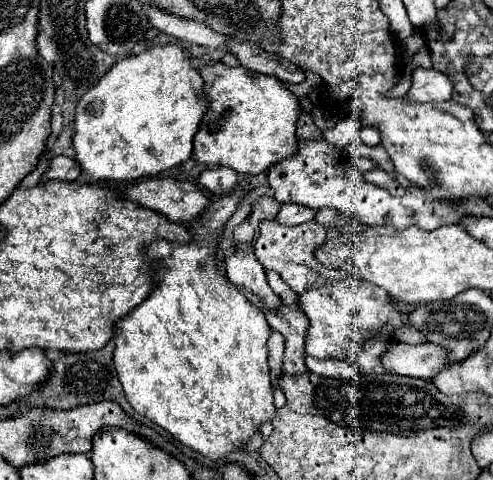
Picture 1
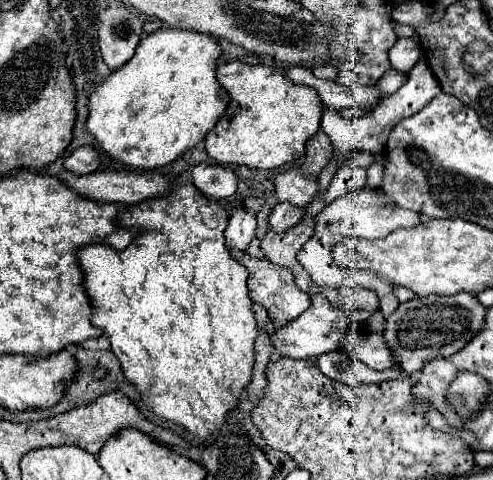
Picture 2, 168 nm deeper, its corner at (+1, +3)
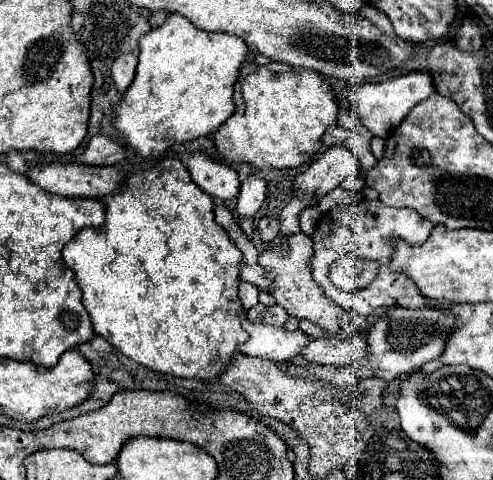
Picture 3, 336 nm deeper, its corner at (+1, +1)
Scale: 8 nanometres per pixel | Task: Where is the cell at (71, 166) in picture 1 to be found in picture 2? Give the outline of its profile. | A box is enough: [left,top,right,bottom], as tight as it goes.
[63,147,99,175]

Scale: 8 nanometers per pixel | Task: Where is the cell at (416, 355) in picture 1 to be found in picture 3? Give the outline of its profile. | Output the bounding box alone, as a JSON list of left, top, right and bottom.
[301,335,367,365]

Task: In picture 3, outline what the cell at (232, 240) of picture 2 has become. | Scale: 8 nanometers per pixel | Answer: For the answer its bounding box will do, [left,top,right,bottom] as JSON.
[237,173,267,217]

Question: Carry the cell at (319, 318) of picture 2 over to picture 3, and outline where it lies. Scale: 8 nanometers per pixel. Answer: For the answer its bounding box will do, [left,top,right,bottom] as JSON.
[239,309,311,361]

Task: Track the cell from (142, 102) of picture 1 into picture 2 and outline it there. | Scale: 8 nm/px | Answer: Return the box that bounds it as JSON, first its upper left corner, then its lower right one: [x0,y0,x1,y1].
[85,29,227,169]

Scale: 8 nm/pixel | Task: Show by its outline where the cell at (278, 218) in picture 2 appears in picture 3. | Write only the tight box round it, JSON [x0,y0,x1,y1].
[257,217,279,243]

